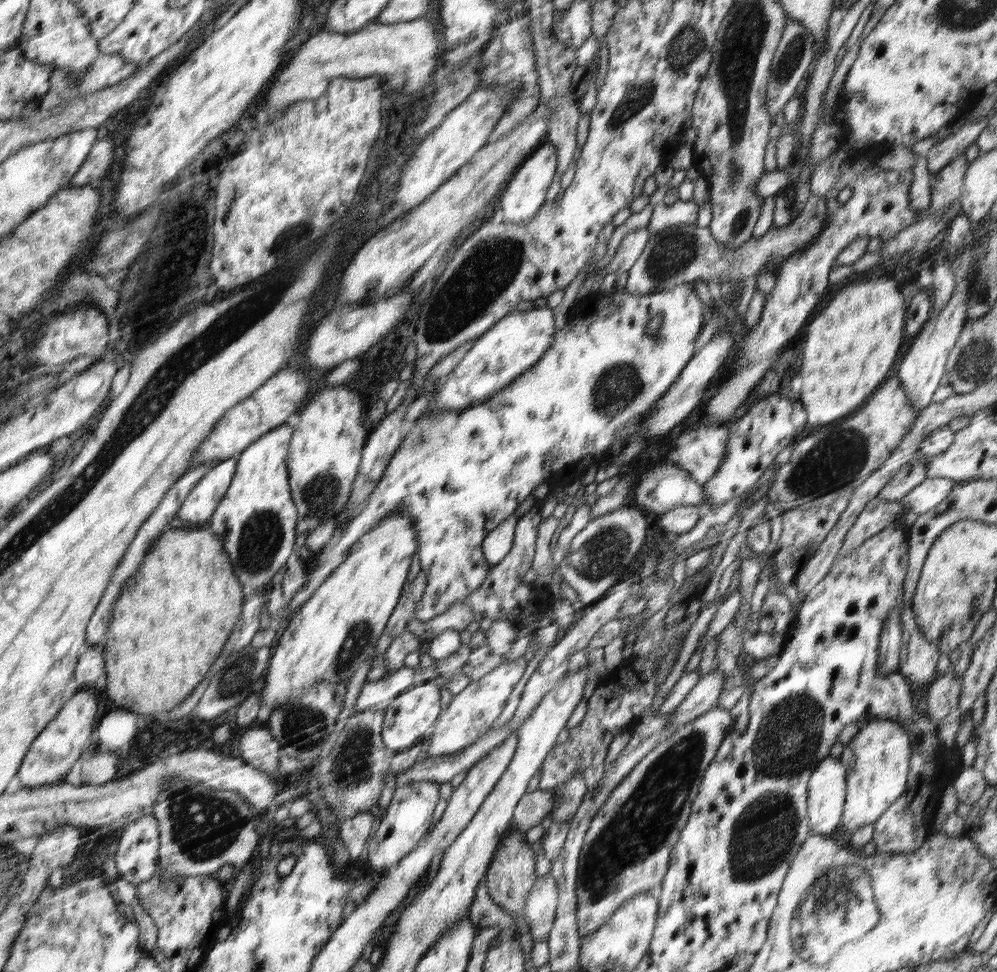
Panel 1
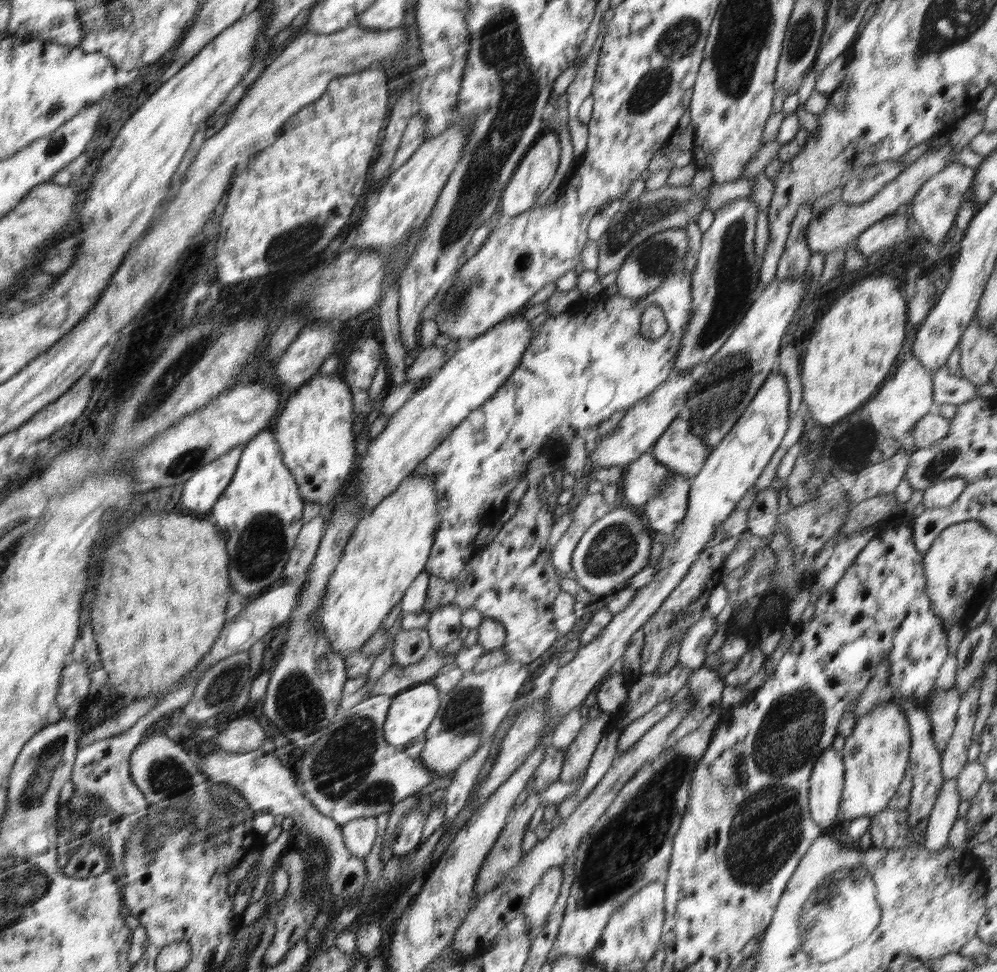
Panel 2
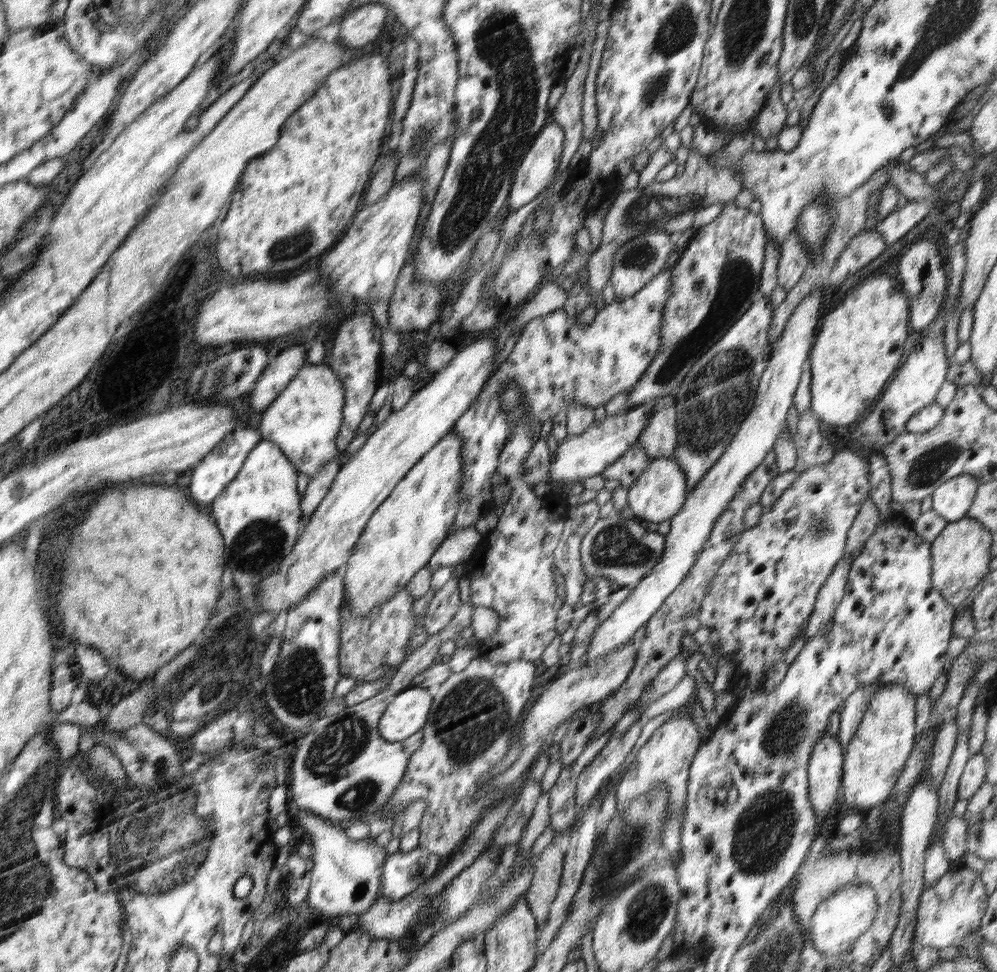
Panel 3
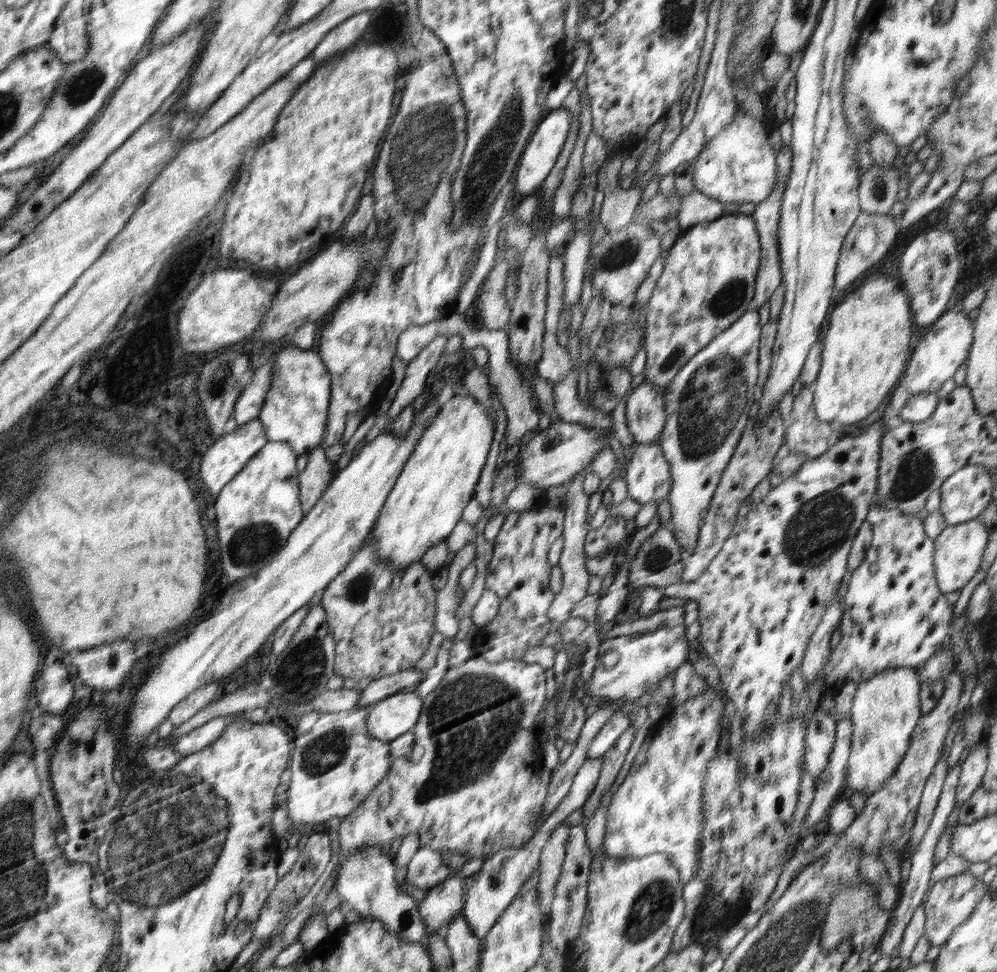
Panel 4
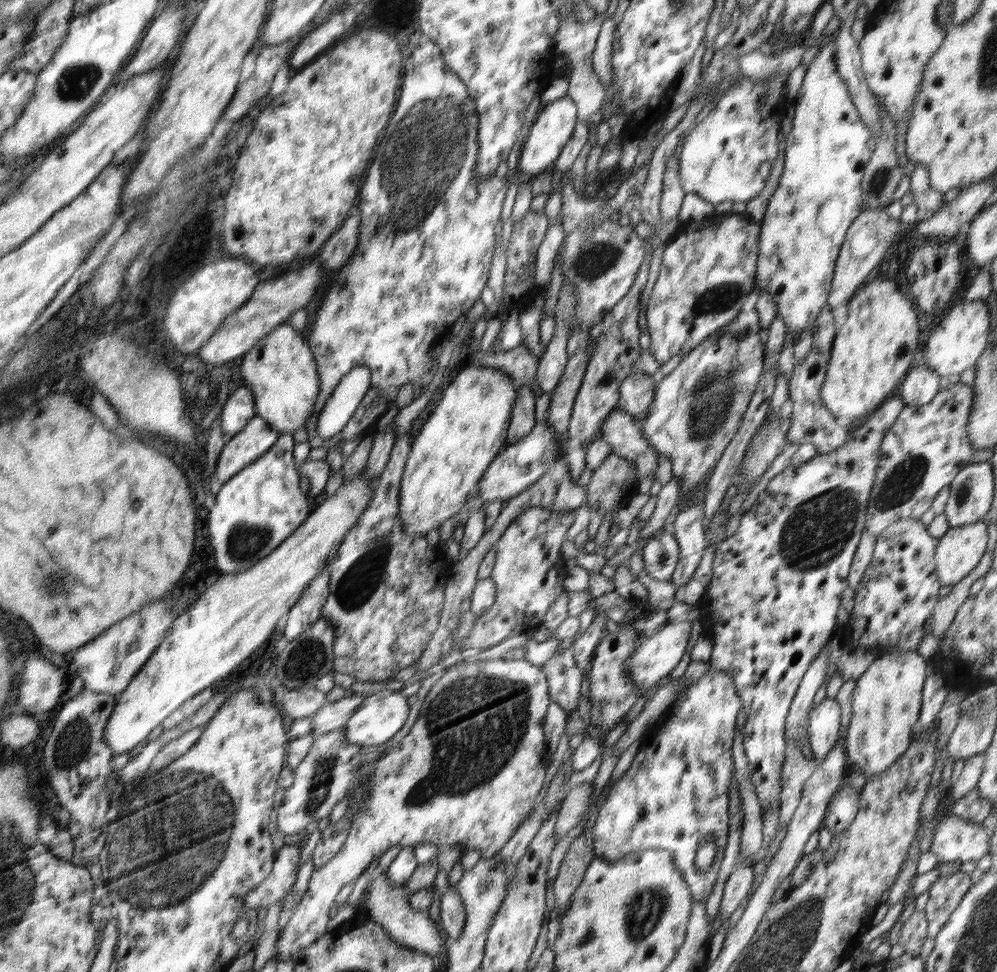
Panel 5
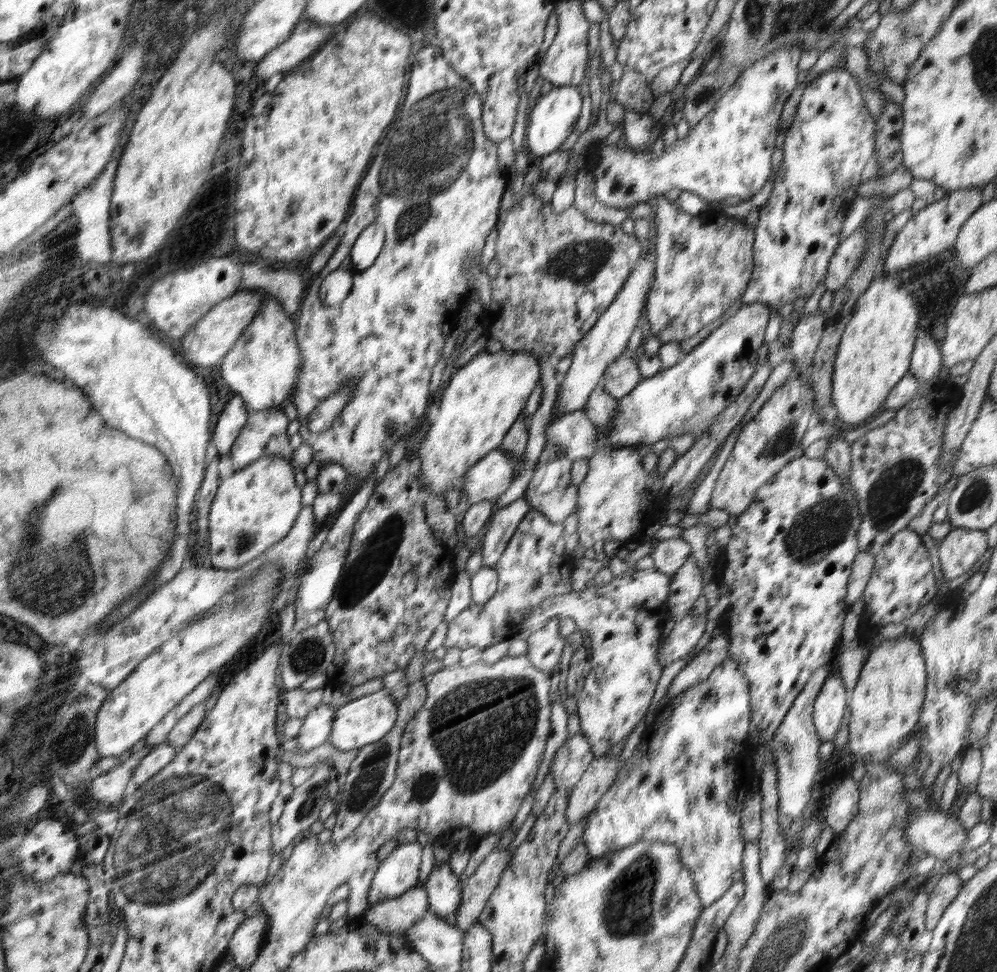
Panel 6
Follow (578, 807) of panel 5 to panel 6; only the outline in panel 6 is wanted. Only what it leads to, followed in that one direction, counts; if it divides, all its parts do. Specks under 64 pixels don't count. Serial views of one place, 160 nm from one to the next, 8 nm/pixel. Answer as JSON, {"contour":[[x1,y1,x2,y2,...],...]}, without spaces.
{"contour":[[619,756,595,758,584,771,580,780,569,791,565,817,571,826,578,824,580,818,594,812,596,803,610,788,618,772]]}

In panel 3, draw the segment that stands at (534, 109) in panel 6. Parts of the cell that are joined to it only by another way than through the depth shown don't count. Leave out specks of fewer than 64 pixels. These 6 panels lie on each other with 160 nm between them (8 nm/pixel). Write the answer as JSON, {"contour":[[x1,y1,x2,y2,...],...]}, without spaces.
{"contour":[[550,118,536,136,534,144,523,156,520,166,515,172,511,191,508,195,508,204,511,212,518,211,523,206,526,206,528,202,532,202,555,178,561,161,564,138,564,129]]}

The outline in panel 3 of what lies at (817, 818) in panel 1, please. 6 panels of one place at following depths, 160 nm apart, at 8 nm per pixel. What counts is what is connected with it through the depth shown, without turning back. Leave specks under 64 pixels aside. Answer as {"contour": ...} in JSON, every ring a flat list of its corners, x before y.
{"contour":[[828,732,816,743,807,770,809,801,817,816,825,818,836,802,843,775,844,750]]}

